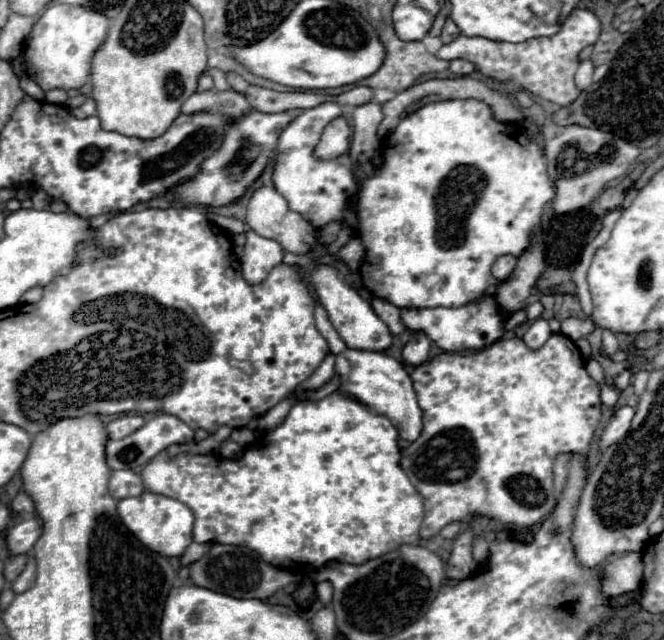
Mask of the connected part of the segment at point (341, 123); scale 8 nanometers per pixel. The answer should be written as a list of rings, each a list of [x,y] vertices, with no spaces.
[[[343,116],[331,120],[323,130],[323,136],[315,148],[315,156],[323,160],[331,160],[345,154],[349,150],[349,136],[351,136],[349,124]]]

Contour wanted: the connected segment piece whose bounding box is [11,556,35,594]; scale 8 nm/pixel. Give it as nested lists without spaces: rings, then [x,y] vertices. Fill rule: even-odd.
[[[29,556],[25,570],[15,578],[15,582],[11,582],[11,590],[15,594],[21,594],[21,592],[29,590],[33,586],[33,582],[35,582],[35,558]]]

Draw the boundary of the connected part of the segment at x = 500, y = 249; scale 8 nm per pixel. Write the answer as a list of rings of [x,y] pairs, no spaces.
[[[475,98],[467,100],[445,100],[445,102],[431,102],[419,108],[417,112],[405,116],[395,132],[389,136],[385,150],[383,150],[383,164],[379,172],[371,178],[367,178],[361,186],[359,200],[357,200],[357,216],[359,216],[359,234],[363,236],[367,256],[365,262],[361,264],[361,278],[363,284],[369,288],[371,294],[389,300],[397,308],[459,308],[475,298],[479,298],[489,286],[499,284],[499,280],[491,274],[491,266],[495,258],[503,254],[519,256],[523,254],[531,244],[535,232],[539,232],[541,226],[541,214],[547,202],[551,202],[555,196],[555,188],[547,176],[547,166],[545,166],[545,156],[543,150],[537,146],[535,140],[531,140],[523,130],[511,124],[503,124],[495,120],[491,108]]]

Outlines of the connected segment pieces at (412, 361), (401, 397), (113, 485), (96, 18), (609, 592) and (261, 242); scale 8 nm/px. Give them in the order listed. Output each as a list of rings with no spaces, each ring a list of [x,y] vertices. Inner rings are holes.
[[[415,332],[403,348],[403,362],[407,366],[423,364],[429,358],[429,348],[431,348],[431,340],[427,338],[427,334]]]
[[[347,348],[343,350],[343,354],[335,356],[335,374],[341,380],[341,386],[339,386],[341,394],[355,398],[363,406],[367,406],[373,414],[387,416],[391,424],[399,430],[399,436],[403,440],[413,442],[419,438],[423,428],[423,422],[421,422],[423,412],[417,404],[411,378],[399,360],[387,356],[385,352]]]
[[[115,470],[109,478],[109,494],[117,500],[127,496],[139,496],[143,490],[143,480],[133,470]]]
[[[55,4],[33,26],[25,44],[23,56],[27,62],[27,74],[47,92],[53,88],[73,90],[87,82],[91,72],[91,58],[109,30],[109,18],[105,14],[85,10],[81,6]]]
[[[631,552],[603,564],[603,592],[605,596],[621,596],[641,586],[643,562],[641,552]]]
[[[253,230],[245,232],[245,246],[243,246],[243,256],[241,256],[241,272],[247,284],[261,284],[267,274],[281,264],[283,258],[283,248],[279,242],[263,238],[255,234]]]

